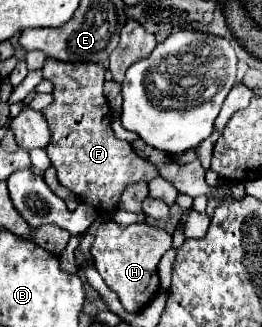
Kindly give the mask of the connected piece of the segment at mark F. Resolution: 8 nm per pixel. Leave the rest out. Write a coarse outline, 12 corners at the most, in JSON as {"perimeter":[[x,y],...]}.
{"perimeter":[[46,59],[46,153],[98,213],[158,169],[120,141],[104,67]]}

